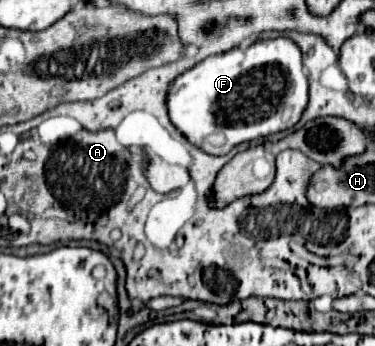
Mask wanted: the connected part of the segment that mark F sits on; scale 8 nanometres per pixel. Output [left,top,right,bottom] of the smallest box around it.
[166,38,308,154]

